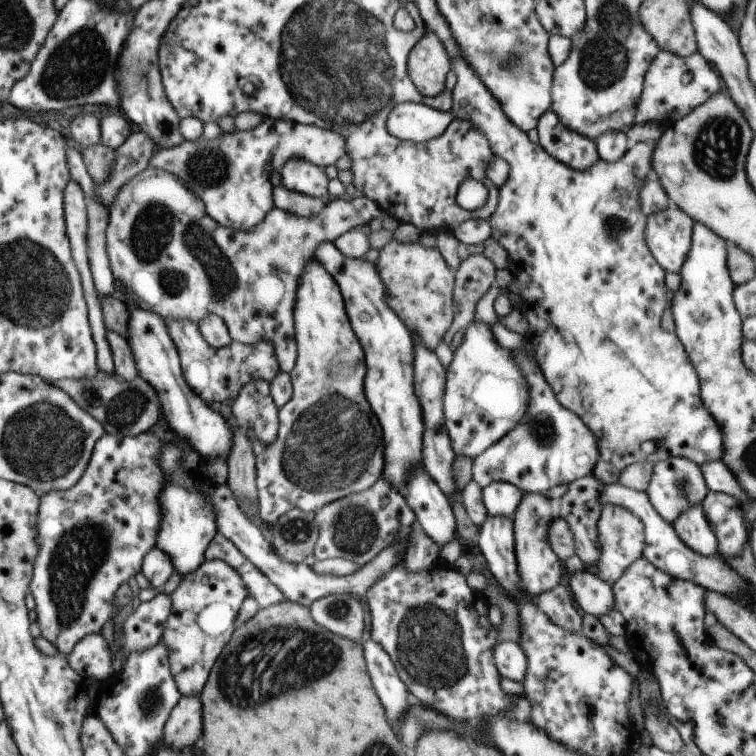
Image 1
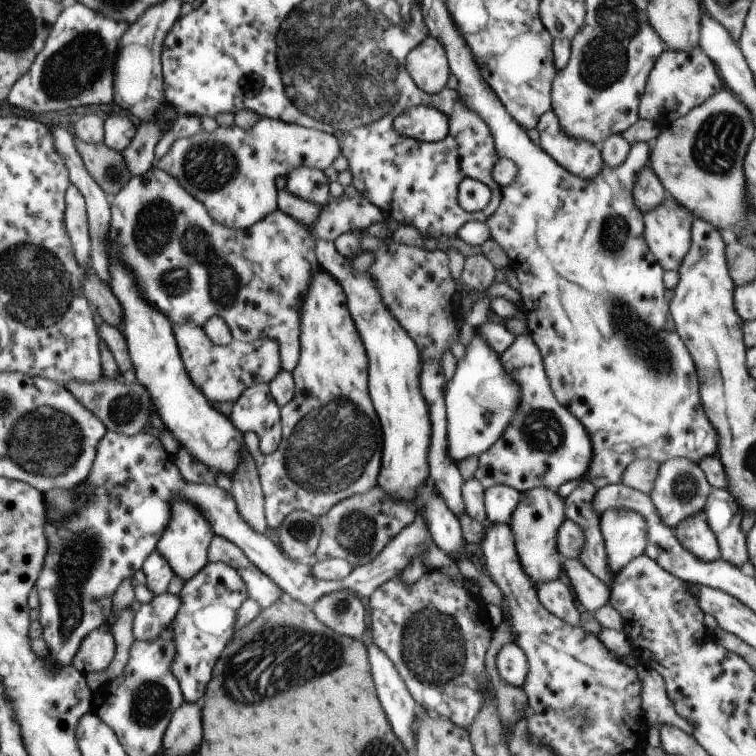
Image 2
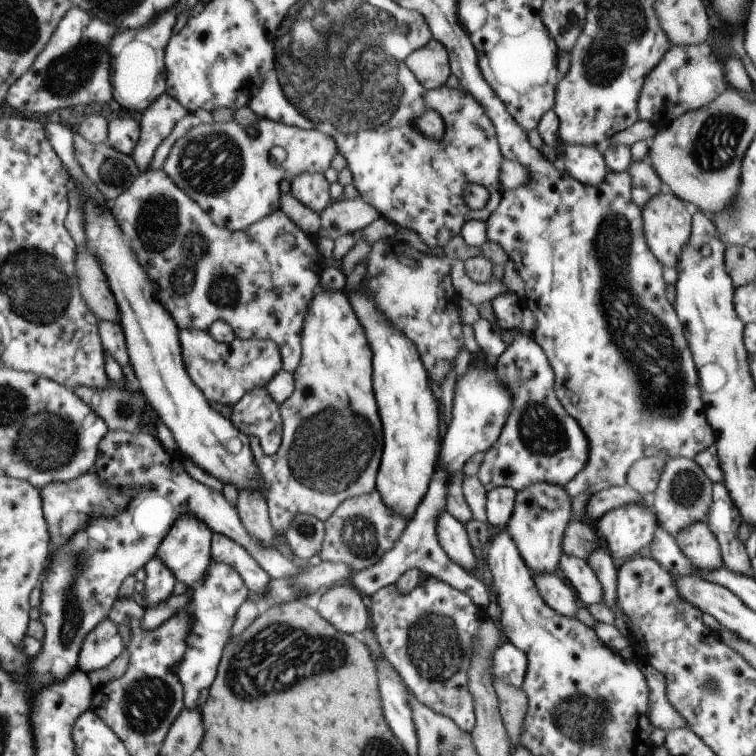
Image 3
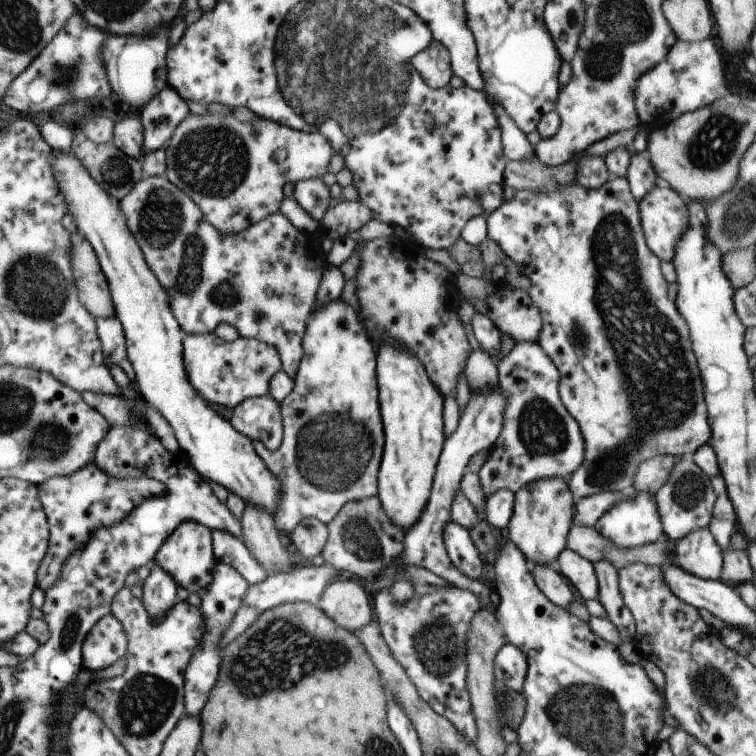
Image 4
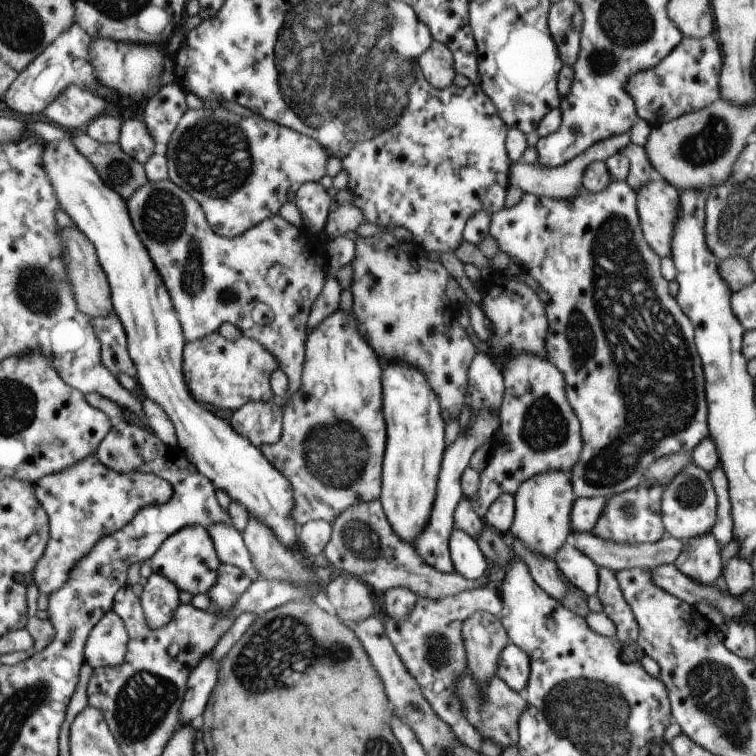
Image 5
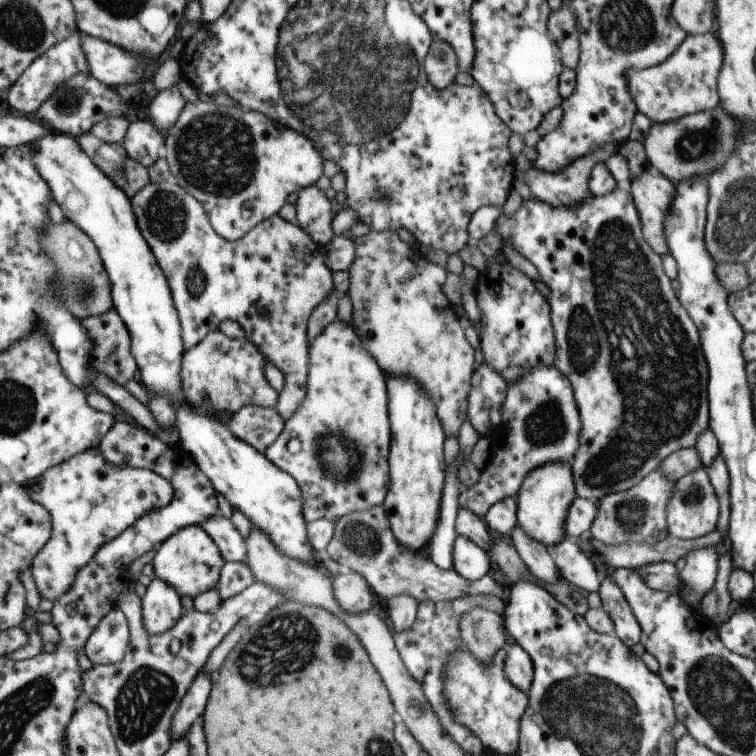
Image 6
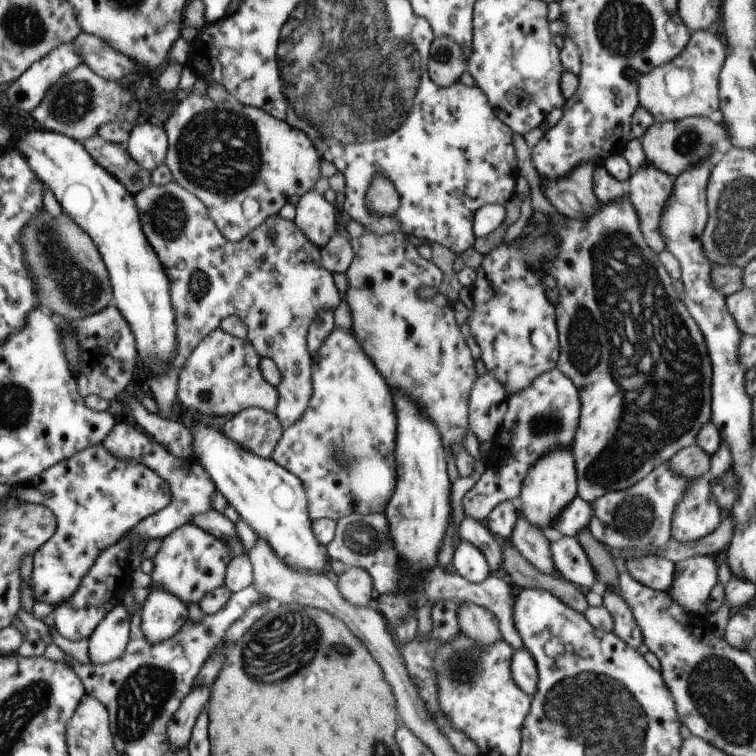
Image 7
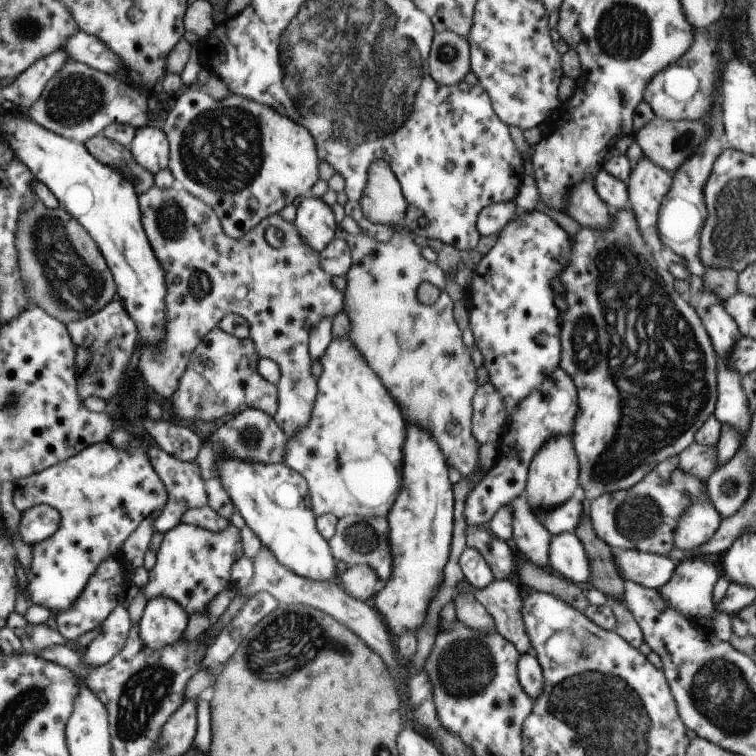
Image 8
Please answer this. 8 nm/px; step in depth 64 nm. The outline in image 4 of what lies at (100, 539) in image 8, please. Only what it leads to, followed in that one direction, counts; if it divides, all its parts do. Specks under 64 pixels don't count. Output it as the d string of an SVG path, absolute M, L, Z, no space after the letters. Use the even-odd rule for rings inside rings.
M94 461L67 476L52 476L36 485L36 488L48 521L47 554L36 572L36 586L43 592L57 582L68 556L76 549L80 552L95 529L112 527L121 522L142 500L161 496L166 491L164 484L154 478L116 479L107 476Z

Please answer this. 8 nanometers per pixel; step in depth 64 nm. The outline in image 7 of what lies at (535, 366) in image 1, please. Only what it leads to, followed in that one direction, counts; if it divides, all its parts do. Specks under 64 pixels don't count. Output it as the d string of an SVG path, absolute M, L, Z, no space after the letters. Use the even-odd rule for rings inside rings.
M556 368L533 379L526 390L509 396L505 406L503 423L489 442L491 458L485 465L485 471L462 497L464 516L480 523L485 522L496 504L518 500L520 483L528 468L544 452L555 447L570 448L580 413L576 388L569 377Z

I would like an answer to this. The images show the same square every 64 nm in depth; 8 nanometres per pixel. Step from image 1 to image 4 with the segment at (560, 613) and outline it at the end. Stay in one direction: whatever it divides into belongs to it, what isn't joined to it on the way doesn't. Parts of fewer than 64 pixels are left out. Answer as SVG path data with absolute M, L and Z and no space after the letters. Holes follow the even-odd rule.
M531 564L530 573L537 588L553 603L568 610L571 592L553 564Z

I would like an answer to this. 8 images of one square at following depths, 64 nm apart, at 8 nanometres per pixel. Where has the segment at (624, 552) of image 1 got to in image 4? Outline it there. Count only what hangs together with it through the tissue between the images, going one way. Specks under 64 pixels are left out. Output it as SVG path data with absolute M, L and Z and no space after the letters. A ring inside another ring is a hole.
M628 491L625 498L609 505L609 508L597 519L592 526L601 536L618 547L640 547L654 543L664 534L654 501L654 492Z

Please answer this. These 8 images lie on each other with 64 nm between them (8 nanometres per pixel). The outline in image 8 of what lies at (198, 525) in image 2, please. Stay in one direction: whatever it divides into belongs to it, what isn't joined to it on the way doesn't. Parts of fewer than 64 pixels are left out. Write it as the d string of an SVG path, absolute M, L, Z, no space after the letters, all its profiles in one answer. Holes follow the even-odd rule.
M177 523L164 532L156 551L154 566L148 580L139 590L146 601L165 597L174 600L187 614L207 613L207 604L221 590L227 589L232 564L242 556L238 529L229 523L223 530L213 532L195 525Z

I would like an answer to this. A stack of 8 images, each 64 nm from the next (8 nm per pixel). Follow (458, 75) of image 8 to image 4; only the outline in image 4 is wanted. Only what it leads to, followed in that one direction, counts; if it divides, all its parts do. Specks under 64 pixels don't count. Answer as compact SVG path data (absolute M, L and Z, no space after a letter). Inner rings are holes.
M432 40L429 46L413 55L409 64L418 72L423 82L432 89L447 86L452 75L447 49L436 40Z

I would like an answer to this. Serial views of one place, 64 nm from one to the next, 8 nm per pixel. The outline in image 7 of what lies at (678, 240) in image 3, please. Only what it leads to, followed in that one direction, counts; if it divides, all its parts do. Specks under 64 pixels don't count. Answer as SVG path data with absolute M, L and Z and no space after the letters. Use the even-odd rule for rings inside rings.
M645 162L630 173L628 181L629 191L625 194L627 202L634 208L645 244L658 254L664 249L658 227L659 217L671 194L673 178Z

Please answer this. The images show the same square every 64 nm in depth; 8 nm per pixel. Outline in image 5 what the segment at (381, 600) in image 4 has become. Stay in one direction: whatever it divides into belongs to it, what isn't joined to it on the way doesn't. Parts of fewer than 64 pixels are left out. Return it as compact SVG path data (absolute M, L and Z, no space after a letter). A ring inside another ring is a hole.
M481 587L442 599L416 597L413 610L407 619L395 622L386 614L383 626L389 642L393 645L399 660L405 665L405 670L415 679L421 689L421 694L428 701L433 712L445 724L459 743L479 754L482 740L478 732L463 718L461 703L454 696L454 684L460 672L466 666L466 656L460 626L466 616L475 611L487 610L498 614L502 602L493 587Z

